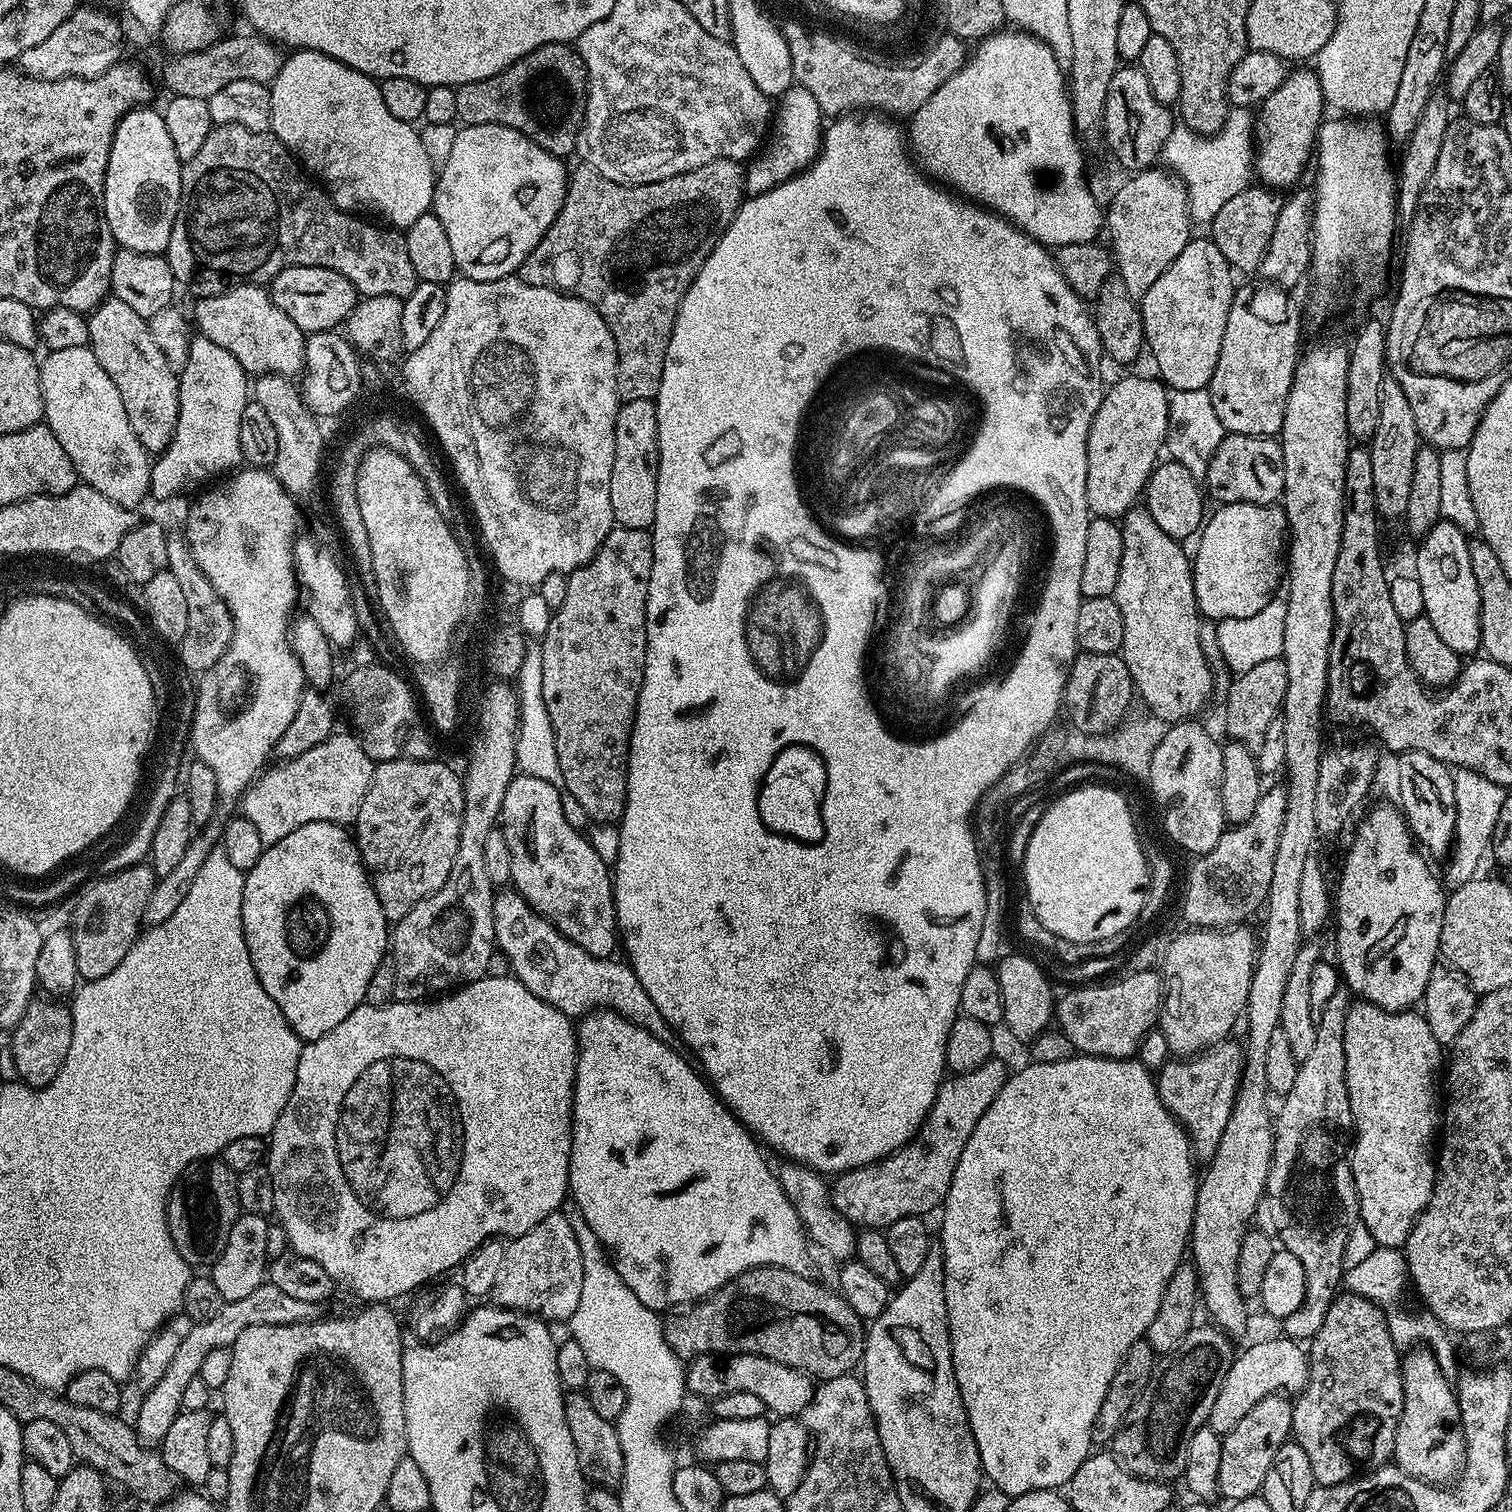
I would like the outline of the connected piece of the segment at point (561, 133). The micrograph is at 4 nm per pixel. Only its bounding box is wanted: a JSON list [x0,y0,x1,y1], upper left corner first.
[456,43,588,158]

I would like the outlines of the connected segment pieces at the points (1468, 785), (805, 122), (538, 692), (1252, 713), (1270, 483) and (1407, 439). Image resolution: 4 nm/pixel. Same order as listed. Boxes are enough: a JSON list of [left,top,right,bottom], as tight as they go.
[[1442,768,1509,889],[754,83,822,178],[516,643,563,789],[1224,658,1286,750],[1206,434,1284,504],[1368,375,1422,521]]

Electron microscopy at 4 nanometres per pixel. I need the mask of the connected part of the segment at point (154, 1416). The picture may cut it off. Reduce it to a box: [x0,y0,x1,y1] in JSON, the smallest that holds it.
[134,1282,322,1446]

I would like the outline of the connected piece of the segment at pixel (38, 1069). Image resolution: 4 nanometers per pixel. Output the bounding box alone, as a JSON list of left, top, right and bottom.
[10,998,72,1088]

